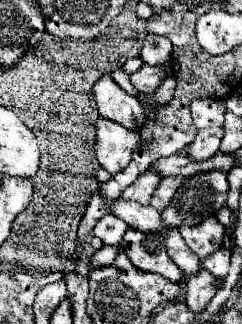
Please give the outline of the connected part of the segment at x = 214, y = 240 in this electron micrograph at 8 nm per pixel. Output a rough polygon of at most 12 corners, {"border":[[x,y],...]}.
{"border":[[216,217],[180,227],[186,245],[204,259],[222,245]]}

